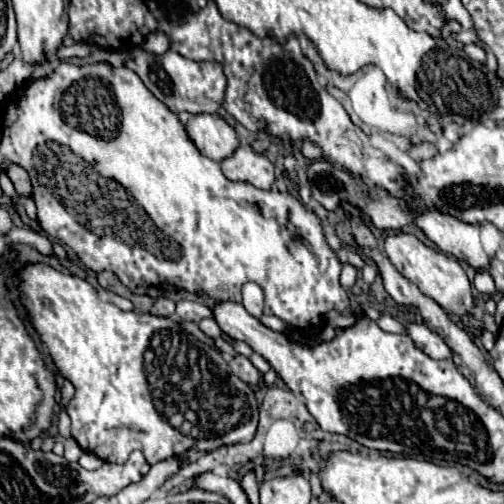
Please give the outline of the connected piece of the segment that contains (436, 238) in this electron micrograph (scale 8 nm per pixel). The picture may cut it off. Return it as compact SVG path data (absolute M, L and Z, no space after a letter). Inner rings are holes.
M441 212L421 214L417 218L417 226L441 252L453 254L459 262L467 262L475 270L489 270L493 258L481 248L477 226Z

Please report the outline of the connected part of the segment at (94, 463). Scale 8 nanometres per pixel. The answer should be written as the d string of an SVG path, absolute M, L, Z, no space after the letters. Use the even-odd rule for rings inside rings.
M84 452L78 462L87 470L95 470L103 464L100 458L88 452Z

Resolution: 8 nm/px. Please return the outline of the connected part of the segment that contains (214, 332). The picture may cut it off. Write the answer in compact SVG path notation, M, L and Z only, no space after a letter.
M203 318L203 320L199 322L199 328L201 328L207 336L211 336L211 338L217 338L222 335L221 329L213 318Z

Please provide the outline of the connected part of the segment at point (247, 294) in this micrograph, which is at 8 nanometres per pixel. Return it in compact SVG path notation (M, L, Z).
M247 282L243 286L243 306L247 308L247 312L255 318L261 318L261 310L263 310L263 290L253 284L253 282Z

